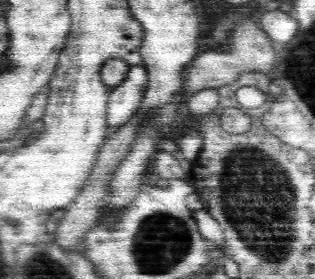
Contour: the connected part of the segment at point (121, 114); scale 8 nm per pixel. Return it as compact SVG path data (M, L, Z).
M130 66L124 82L110 89L107 110L109 132L132 122L147 82L148 73L144 66Z

